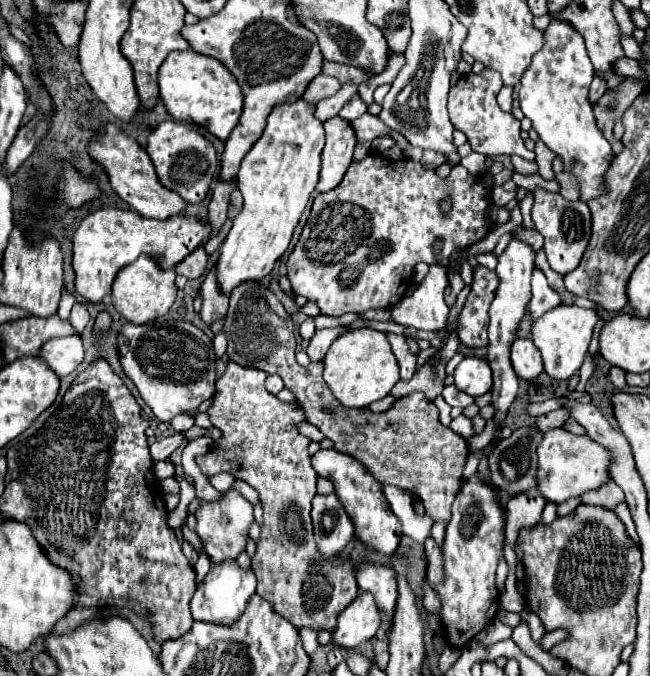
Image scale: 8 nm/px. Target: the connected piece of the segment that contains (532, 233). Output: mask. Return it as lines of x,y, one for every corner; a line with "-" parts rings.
521,230
519,232
519,238
525,240
527,244
531,244
533,250
539,250
543,246
543,236
537,230

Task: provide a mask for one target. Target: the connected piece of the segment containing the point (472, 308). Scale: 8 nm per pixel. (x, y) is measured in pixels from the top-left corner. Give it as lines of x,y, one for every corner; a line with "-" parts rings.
477,266
473,272
471,292
459,314
457,332
467,346
487,346
489,306
497,292
497,274
485,266

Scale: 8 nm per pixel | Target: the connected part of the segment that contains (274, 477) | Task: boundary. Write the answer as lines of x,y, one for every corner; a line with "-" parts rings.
233,360
227,364
223,376
217,380
217,392
215,402
207,410
211,424
217,426
223,432
223,438
213,444
213,448
197,458
197,464
205,478
219,474
219,472
231,472
235,478
245,480
251,484
261,498
265,518
261,526
261,540
257,542
257,552
253,556
253,572
257,576
257,594
271,602
275,612
285,616
293,626
309,626
313,630
335,630
337,616
347,608
349,602
355,600
359,594
357,586
357,574
349,560
337,560
337,558
323,558
315,546
313,540
313,526
311,526
311,500
315,496
315,482
317,472
311,466
311,458
307,454
309,440
301,436
295,428
297,422
303,422
303,410
295,404
285,404
277,400
277,396
269,394
265,390
265,372
259,372
257,368
243,368
241,364
233,364

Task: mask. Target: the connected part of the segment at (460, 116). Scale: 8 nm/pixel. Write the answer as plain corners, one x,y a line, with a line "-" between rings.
483,70
481,74
463,74
461,80
451,88
449,92
449,118
453,126
467,134
467,140
471,148
485,156
521,156
525,160
533,160
535,154
525,148
525,142
521,138
519,120
511,112
503,112
497,104
497,94
501,90
503,82
497,72

